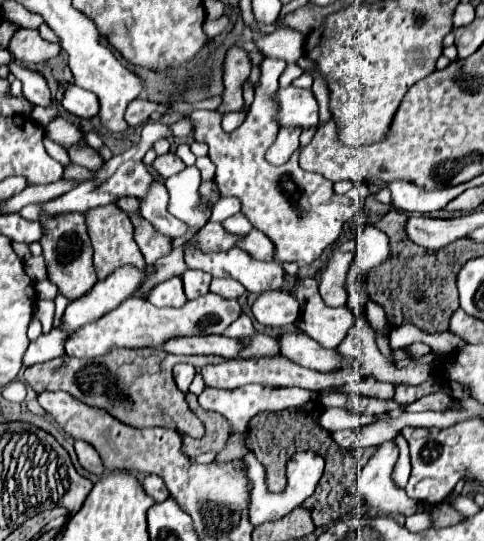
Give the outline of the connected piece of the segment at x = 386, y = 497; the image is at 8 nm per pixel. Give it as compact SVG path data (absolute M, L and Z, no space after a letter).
M394 442L380 444L380 450L368 460L362 474L356 480L356 490L364 498L366 506L376 508L382 514L410 516L418 512L418 502L408 498L404 488L392 480L392 470L398 460L398 448Z

